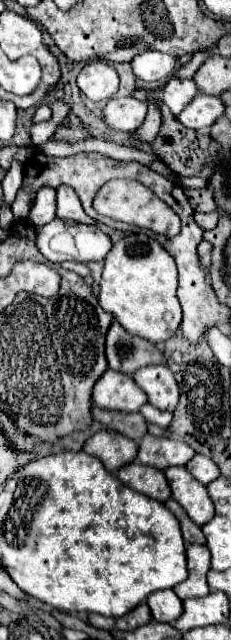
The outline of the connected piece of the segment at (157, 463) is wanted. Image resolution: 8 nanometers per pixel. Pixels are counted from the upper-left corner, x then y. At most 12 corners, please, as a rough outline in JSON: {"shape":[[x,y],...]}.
{"shape":[[145,434],[141,464],[165,470],[185,466],[193,448],[169,438]]}

